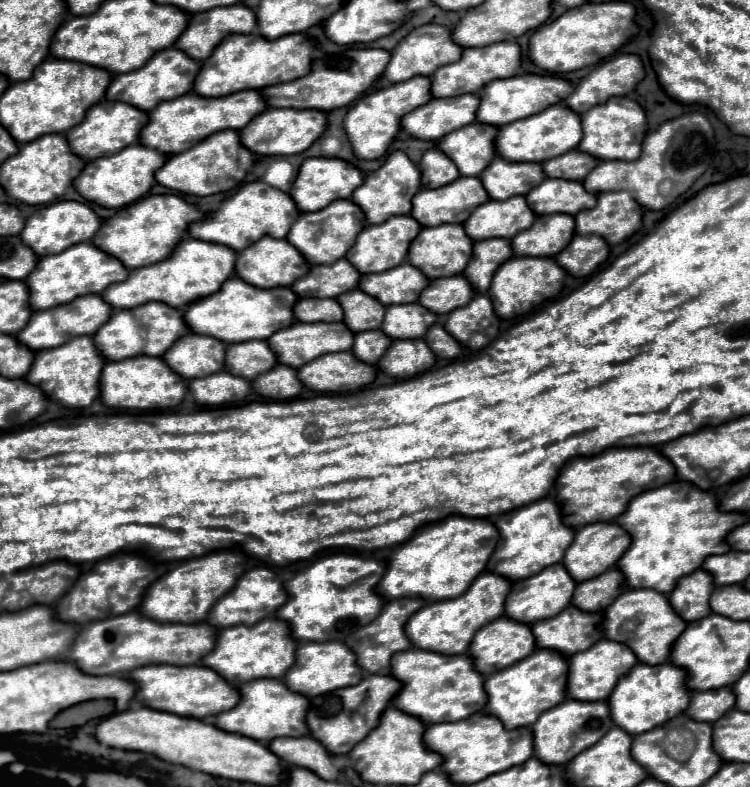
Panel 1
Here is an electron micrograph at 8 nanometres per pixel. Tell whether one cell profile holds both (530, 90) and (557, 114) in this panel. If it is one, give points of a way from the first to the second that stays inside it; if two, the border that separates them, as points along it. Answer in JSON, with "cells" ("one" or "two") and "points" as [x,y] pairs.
{"cells":"two","points":[[499,128],[520,119],[526,119],[526,117],[540,113],[540,111],[544,111],[544,109],[552,105],[564,102]]}

